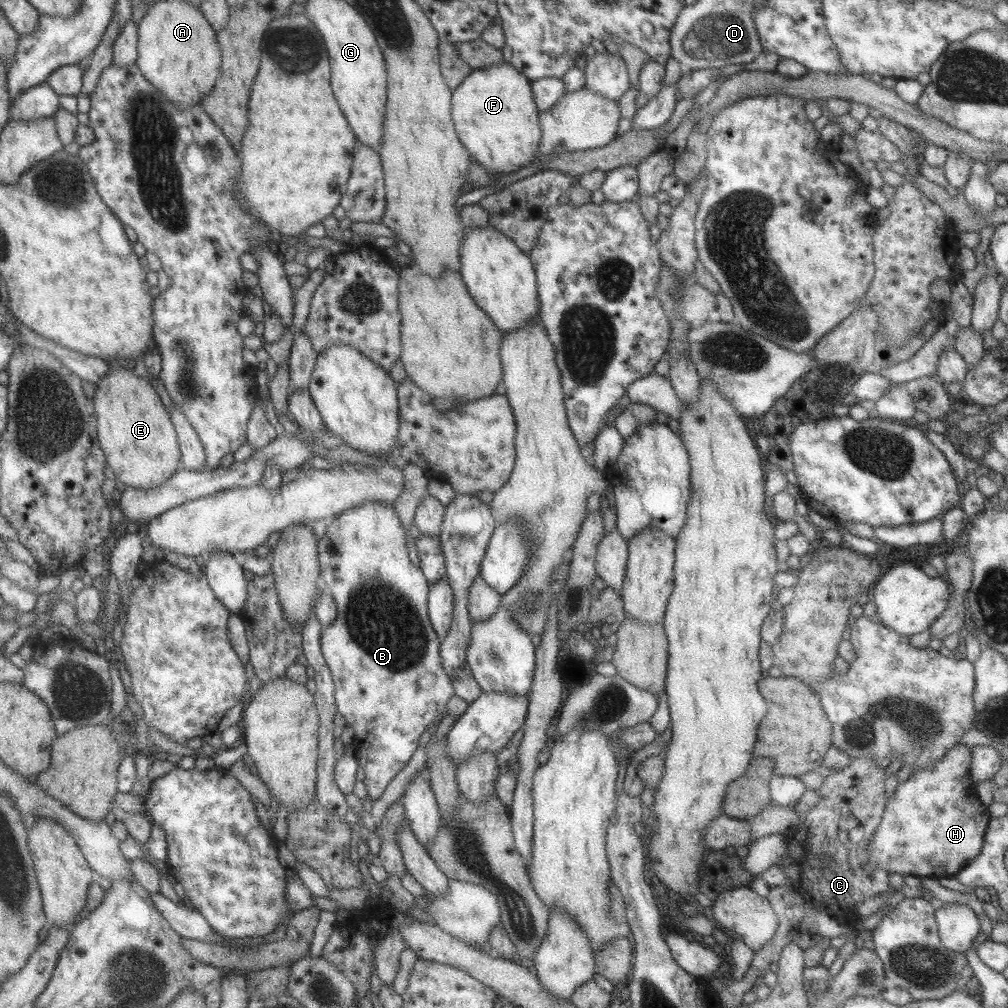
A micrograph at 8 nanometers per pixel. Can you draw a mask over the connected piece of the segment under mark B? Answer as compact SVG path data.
M366 502L355 508L348 508L341 514L327 521L326 532L323 537L317 541L317 554L320 564L320 585L327 589L336 604L336 619L328 627L323 628L319 637L319 646L323 660L327 669L331 672L331 679L334 688L334 701L336 712L339 712L351 727L354 734L354 740L351 742L356 752L358 765L364 770L364 779L362 782L366 786L367 796L375 800L383 794L383 789L389 781L407 764L411 754L417 748L419 736L437 720L442 719L448 714L447 701L454 695L454 688L447 675L439 663L440 652L437 642L438 636L435 634L430 620L428 619L426 598L428 595L428 582L423 576L420 568L413 566L411 560L407 557L405 546L405 531L401 529L401 523L397 519L397 513L394 511L391 502Z

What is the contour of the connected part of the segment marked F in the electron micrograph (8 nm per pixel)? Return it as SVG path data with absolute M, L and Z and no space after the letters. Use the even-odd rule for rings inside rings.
M508 62L477 68L452 90L450 115L459 142L481 168L499 175L528 166L538 152L540 124L531 80Z

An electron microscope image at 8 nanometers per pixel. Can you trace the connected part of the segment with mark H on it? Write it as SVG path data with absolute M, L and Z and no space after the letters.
M962 743L950 748L935 764L917 768L896 786L886 800L886 805L875 832L868 842L869 856L873 866L901 876L947 878L959 873L980 852L990 816L987 806L974 794L969 769L971 747Z

